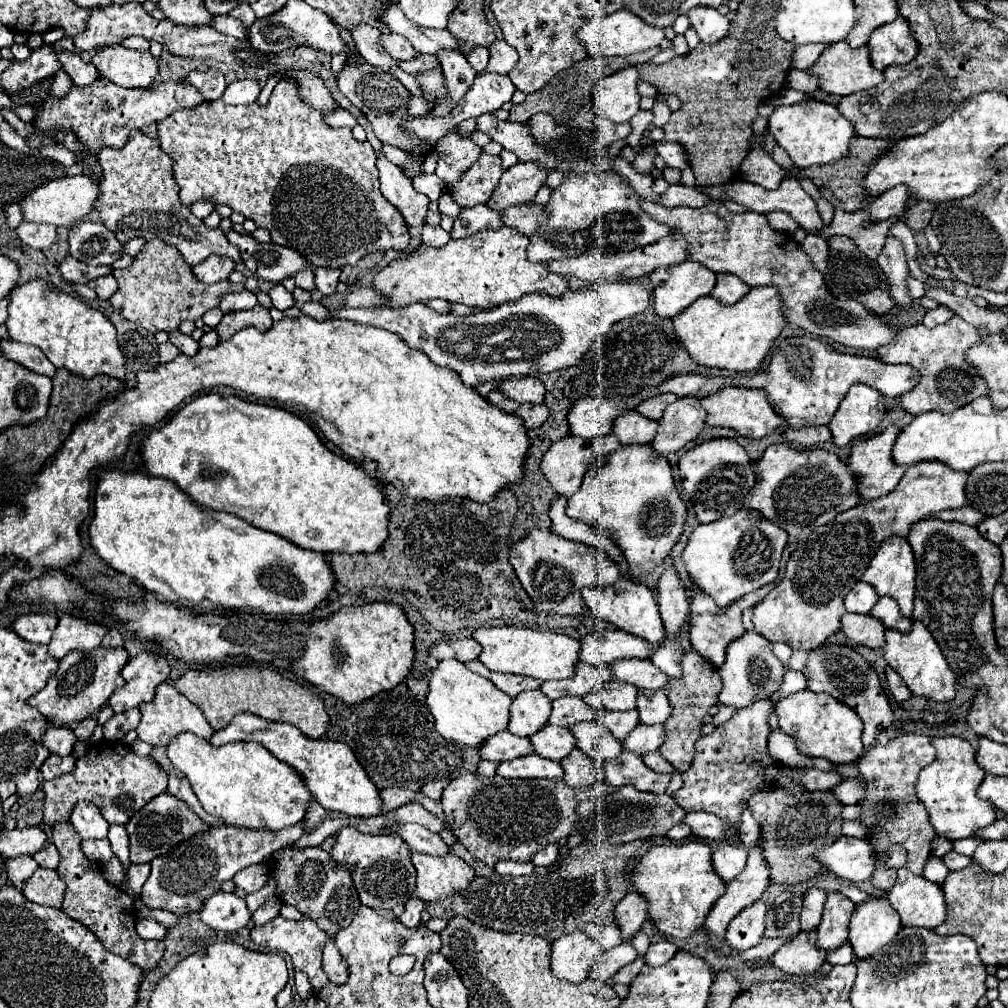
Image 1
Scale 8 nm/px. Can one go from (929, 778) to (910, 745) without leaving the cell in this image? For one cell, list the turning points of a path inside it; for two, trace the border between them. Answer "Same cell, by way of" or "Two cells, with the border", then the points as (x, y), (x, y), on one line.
Two cells, with the border (930, 737), (930, 743), (936, 750), (936, 758), (921, 770), (916, 791), (919, 800), (923, 802), (924, 807), (927, 809), (933, 828), (938, 832)

